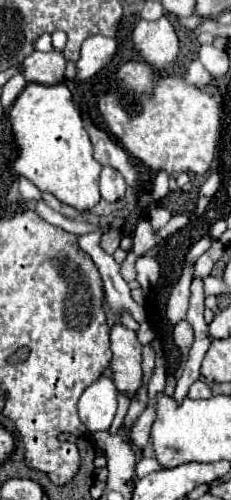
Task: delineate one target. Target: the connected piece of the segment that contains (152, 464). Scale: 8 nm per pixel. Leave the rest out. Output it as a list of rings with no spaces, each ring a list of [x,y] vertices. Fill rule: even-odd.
[[[142,457],[140,461],[138,461],[138,465],[136,465],[136,475],[138,475],[138,479],[140,477],[144,477],[144,475],[148,475],[148,473],[152,473],[152,471],[160,471],[162,469],[162,465],[158,463],[158,459],[156,457]]]

